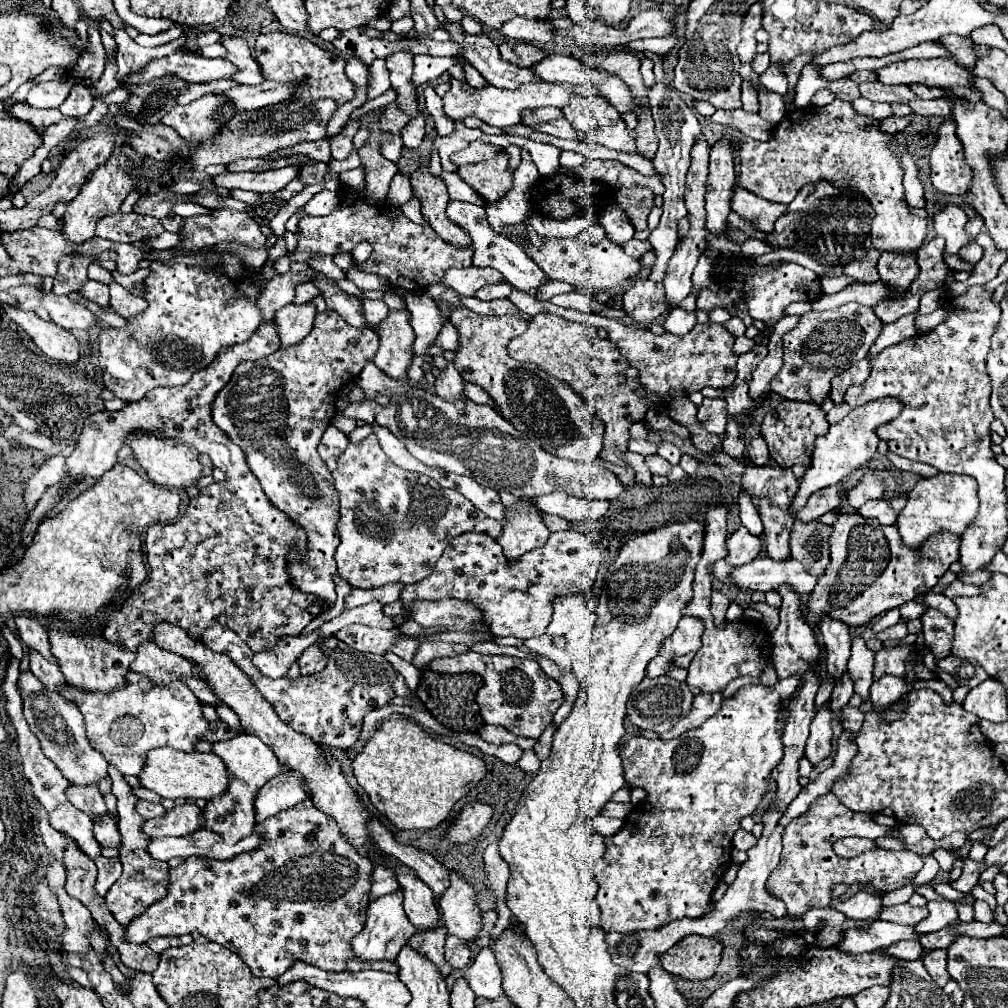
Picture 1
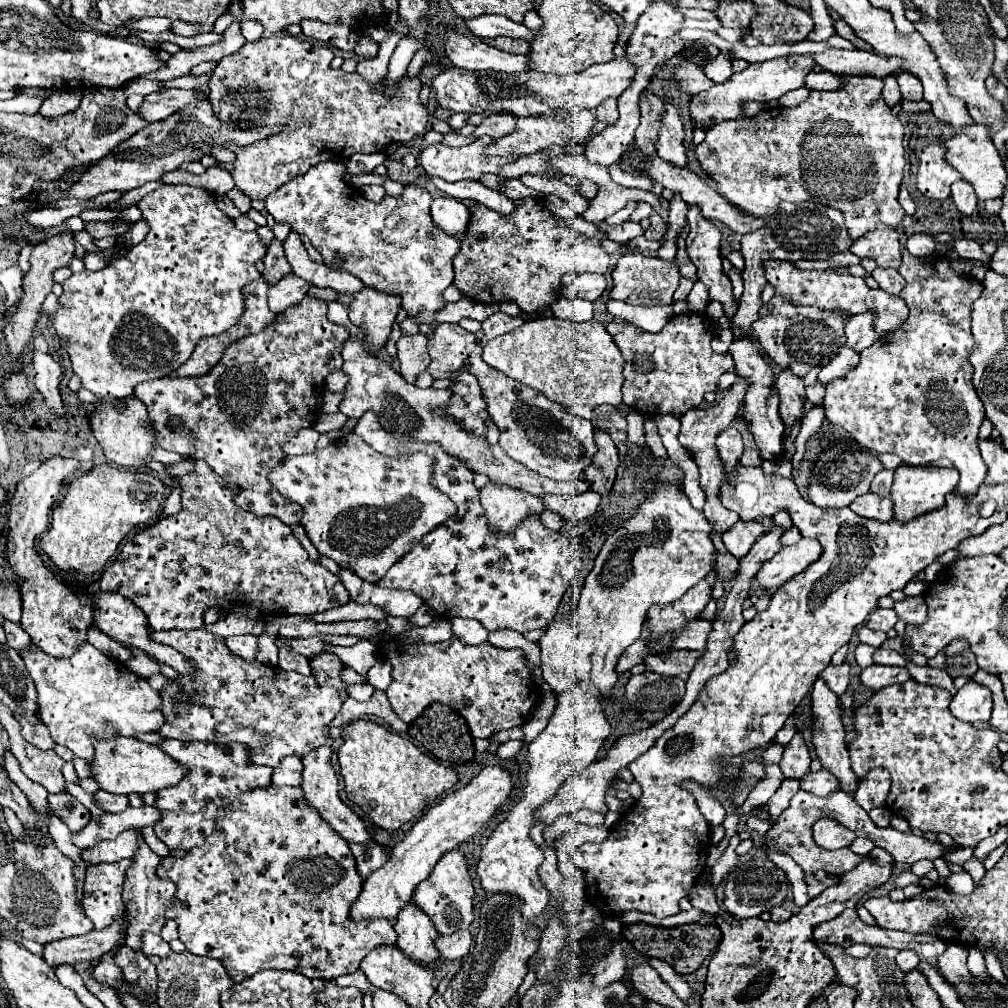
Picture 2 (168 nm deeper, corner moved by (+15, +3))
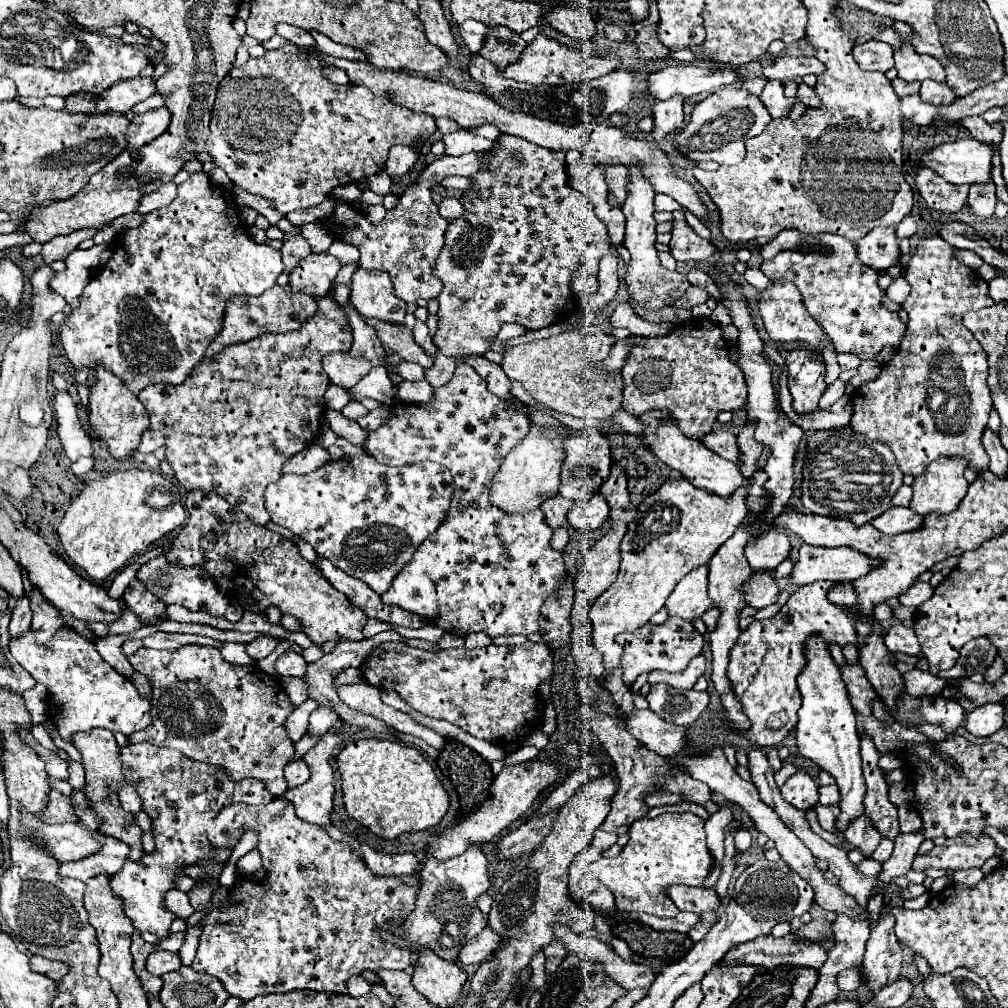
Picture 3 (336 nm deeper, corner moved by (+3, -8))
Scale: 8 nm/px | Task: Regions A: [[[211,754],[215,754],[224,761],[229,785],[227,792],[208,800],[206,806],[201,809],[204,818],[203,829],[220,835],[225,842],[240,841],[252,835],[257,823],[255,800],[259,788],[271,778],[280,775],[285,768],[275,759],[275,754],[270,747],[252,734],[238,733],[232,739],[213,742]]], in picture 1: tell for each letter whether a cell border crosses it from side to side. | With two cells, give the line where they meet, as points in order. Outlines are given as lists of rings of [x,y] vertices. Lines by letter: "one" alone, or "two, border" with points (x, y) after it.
A: one

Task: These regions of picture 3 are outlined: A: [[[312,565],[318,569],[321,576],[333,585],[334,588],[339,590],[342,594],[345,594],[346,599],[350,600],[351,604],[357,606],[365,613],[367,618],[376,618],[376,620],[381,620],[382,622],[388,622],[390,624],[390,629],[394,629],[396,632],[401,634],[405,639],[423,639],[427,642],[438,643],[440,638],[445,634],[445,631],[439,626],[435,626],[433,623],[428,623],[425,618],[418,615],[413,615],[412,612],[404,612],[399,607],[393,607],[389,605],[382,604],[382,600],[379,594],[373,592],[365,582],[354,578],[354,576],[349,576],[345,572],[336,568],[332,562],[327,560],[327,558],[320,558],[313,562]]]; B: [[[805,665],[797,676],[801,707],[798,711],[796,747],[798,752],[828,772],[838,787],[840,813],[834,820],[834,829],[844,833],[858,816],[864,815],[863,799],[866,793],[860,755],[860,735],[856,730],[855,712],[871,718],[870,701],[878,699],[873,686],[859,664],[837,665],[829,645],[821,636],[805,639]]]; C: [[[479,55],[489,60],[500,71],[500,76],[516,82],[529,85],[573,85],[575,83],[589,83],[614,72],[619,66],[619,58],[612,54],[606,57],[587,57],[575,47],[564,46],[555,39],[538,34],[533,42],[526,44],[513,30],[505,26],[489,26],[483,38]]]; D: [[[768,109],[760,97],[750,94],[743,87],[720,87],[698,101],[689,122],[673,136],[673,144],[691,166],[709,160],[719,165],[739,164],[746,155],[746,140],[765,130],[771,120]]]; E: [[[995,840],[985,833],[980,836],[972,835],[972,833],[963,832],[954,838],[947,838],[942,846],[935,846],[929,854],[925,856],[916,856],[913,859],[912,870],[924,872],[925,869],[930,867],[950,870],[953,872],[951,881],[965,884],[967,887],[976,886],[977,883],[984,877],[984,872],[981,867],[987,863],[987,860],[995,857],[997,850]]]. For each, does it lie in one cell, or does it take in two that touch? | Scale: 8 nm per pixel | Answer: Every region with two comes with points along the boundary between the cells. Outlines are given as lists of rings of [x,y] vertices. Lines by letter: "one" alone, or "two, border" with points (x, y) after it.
A: two, border (427, 622), (417, 628), (410, 628), (395, 623), (390, 625)
B: two, border (840, 665), (840, 676), (844, 682), (848, 700), (855, 711)
C: two, border (527, 44), (517, 59), (507, 64), (500, 71)
D: one
E: two, border (980, 868), (960, 868), (952, 871)

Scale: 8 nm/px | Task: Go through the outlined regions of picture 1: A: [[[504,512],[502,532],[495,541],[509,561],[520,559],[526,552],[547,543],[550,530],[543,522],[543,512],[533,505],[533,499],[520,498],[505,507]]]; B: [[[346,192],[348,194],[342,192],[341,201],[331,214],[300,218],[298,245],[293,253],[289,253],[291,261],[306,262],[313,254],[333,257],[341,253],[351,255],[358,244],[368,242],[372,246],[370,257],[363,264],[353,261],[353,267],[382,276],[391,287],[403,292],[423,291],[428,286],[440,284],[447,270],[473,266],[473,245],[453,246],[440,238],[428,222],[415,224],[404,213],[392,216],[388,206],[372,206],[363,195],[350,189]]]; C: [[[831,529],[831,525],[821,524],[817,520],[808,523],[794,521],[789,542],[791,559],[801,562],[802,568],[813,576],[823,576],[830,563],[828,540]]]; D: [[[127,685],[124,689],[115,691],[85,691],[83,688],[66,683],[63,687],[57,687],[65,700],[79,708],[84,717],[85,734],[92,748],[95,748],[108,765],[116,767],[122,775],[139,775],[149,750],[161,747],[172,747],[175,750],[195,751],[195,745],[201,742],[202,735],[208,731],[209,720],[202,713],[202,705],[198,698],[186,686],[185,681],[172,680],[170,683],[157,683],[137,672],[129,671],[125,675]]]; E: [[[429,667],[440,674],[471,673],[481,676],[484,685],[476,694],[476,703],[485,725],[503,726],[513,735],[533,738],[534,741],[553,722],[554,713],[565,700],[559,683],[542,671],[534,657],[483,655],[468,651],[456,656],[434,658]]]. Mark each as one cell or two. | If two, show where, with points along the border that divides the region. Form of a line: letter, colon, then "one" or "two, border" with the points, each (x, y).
A: one
B: one
C: one
D: one
E: one

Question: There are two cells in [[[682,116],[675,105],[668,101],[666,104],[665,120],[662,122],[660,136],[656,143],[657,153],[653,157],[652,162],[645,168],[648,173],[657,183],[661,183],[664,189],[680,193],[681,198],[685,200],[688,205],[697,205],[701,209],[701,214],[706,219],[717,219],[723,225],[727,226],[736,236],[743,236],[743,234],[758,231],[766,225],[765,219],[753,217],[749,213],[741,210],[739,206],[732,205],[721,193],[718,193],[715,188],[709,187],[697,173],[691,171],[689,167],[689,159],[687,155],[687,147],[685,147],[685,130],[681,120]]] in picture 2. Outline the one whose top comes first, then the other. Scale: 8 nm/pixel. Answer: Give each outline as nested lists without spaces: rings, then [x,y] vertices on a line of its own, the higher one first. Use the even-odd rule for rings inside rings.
[[[669,100],[666,104],[665,120],[662,122],[660,136],[656,143],[656,156],[676,168],[688,168],[690,161],[687,159],[685,130],[681,118],[681,113]]]
[[[659,156],[653,157],[652,162],[648,164],[648,168],[645,168],[645,172],[648,173],[657,183],[661,183],[664,189],[680,193],[681,198],[685,200],[688,205],[697,205],[701,209],[701,214],[706,219],[717,219],[721,221],[723,225],[727,226],[736,236],[743,236],[743,234],[751,233],[752,231],[758,231],[766,225],[765,219],[759,217],[753,217],[749,213],[741,210],[739,206],[732,205],[721,193],[718,193],[715,188],[709,187],[697,173],[694,173],[689,168],[676,168],[674,165],[666,164]]]

